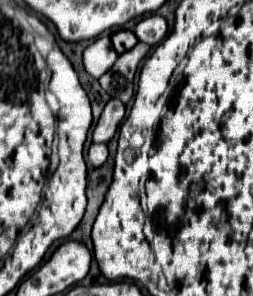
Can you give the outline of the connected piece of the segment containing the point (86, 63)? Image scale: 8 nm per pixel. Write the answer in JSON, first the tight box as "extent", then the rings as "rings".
{"extent":[83,33,119,79],"rings":[[[107,33],[99,35],[93,43],[89,43],[83,51],[83,67],[85,71],[99,79],[103,73],[107,73],[111,69],[111,65],[115,63],[119,55],[115,53],[115,49],[111,47],[111,39]]]}

